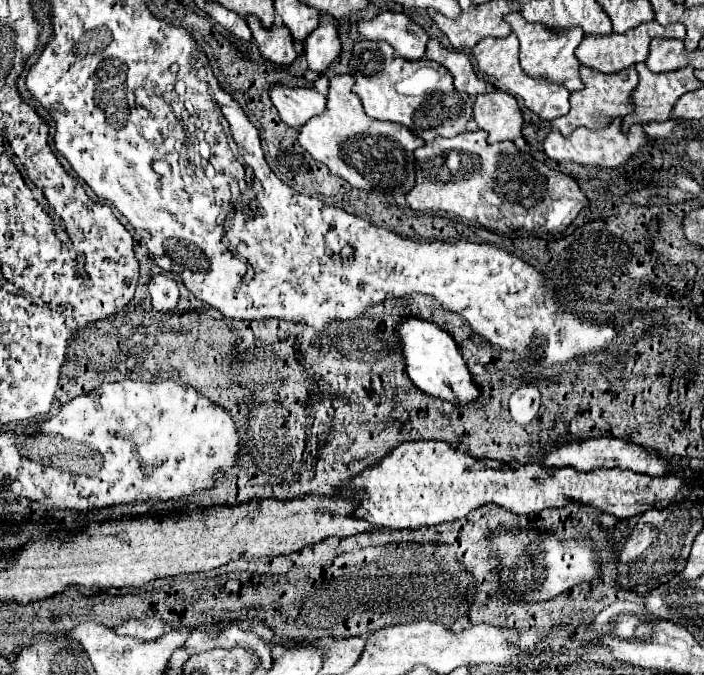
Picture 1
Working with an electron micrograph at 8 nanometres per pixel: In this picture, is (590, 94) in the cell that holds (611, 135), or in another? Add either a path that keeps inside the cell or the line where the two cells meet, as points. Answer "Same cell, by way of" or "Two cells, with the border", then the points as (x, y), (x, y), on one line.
Two cells, with the border (553, 128), (559, 130), (563, 135), (569, 136), (579, 127), (595, 130), (607, 126), (612, 118), (622, 118)

